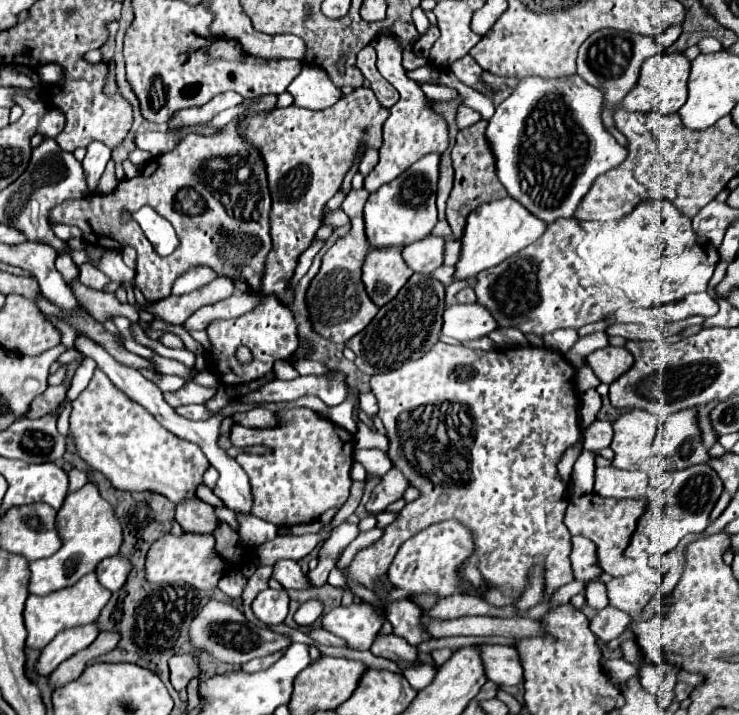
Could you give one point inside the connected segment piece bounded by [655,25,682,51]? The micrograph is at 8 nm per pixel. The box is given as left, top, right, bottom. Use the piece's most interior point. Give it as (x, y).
(670, 35)

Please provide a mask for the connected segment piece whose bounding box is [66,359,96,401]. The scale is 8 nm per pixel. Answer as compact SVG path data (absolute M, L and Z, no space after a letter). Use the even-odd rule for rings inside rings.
M84 359L84 363L76 369L76 373L74 373L74 377L72 377L72 385L70 385L70 389L68 389L68 395L66 395L66 401L68 399L76 399L82 391L84 391L84 387L90 383L90 379L92 379L92 375L94 375L94 361L92 359Z

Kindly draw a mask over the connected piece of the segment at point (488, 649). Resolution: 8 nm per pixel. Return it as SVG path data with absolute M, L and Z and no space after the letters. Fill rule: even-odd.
M484 645L482 659L484 659L488 679L498 683L500 687L512 687L524 683L522 661L514 647Z

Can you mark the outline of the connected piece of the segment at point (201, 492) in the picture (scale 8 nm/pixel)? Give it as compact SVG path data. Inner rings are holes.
M204 485L204 487L200 487L198 489L198 497L204 501L204 503L208 503L208 505L212 505L212 507L224 507L224 503Z

